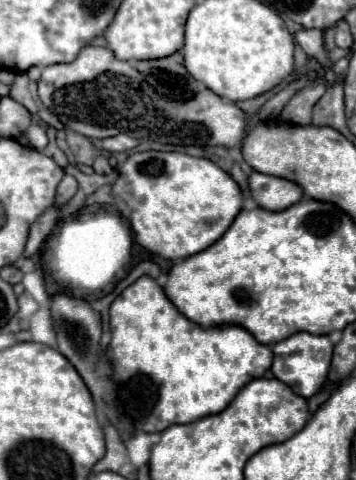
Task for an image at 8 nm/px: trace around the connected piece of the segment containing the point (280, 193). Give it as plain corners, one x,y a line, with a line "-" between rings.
252,170
248,176
250,196
258,202
264,210
286,210
288,206
302,200
302,188
294,186
294,182
286,182
284,178
274,178
268,174
260,174

